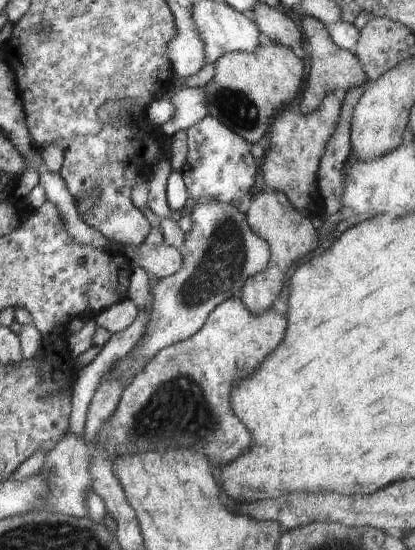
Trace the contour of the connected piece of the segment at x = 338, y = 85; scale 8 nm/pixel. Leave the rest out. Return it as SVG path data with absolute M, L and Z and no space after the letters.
M302 16L300 22L297 23L300 25L306 54L310 59L308 78L306 78L306 84L303 86L302 96L298 102L298 106L300 106L298 109L302 114L312 114L314 110L318 110L322 100L326 98L326 94L335 94L343 98L348 90L363 89L368 84L361 62L351 51L344 50L332 42L323 22L312 16Z

